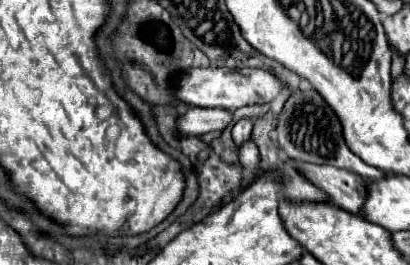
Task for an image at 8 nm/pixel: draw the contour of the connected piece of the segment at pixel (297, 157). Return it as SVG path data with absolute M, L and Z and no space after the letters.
M296 90L296 92L292 92L292 96L286 100L284 110L280 112L280 116L276 120L276 136L278 136L280 148L294 162L328 164L328 166L352 170L352 172L364 176L366 180L384 178L384 172L364 164L356 154L350 152L350 148L344 144L342 128L340 128L340 122L336 118L336 114L332 112L332 108L328 108L324 98L314 90L306 90L306 92Z

